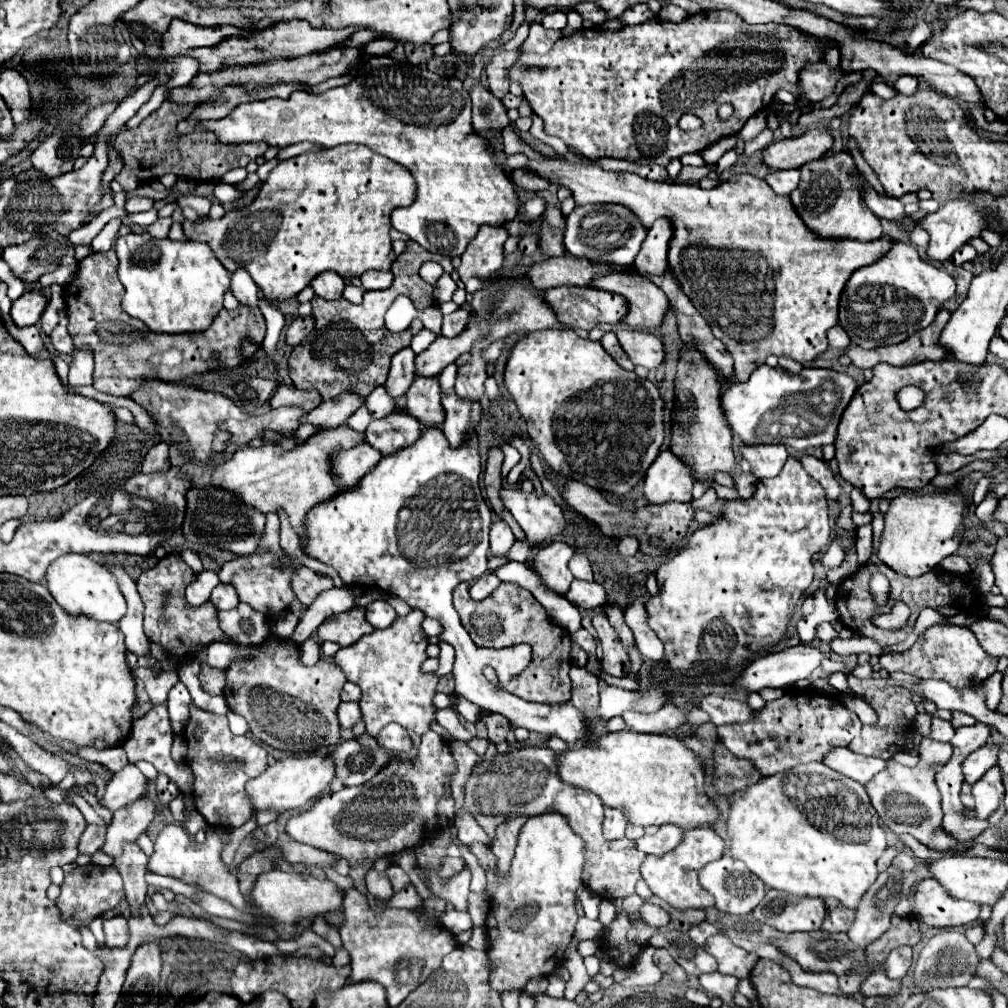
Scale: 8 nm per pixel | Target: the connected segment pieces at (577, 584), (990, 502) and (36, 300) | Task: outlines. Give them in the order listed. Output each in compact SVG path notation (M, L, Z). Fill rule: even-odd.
M574 579L571 583L569 592L565 594L565 598L575 604L577 608L589 610L589 608L601 608L609 598L603 590L603 586L599 586L597 582L587 582Z
M988 493L985 499L976 506L975 514L982 522L989 522L994 520L994 513L998 506L998 500L996 497Z
M25 292L23 296L19 296L17 300L13 300L11 306L11 318L15 322L15 326L25 328L25 326L33 326L39 322L41 312L45 310L47 300L41 292Z

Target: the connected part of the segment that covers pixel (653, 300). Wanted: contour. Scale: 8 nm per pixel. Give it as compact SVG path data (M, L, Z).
M611 270L603 276L593 278L587 286L593 290L613 292L627 300L627 314L623 320L625 328L655 328L661 324L663 314L669 306L669 300L663 290L657 288L651 280L633 274L633 270Z

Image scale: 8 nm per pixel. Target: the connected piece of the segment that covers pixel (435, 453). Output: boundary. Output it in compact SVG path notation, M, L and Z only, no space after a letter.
M425 428L417 444L399 450L397 454L383 456L377 466L365 474L359 484L351 490L345 490L309 510L305 516L305 538L301 538L303 556L321 560L333 566L339 578L349 586L361 588L379 588L383 592L395 594L403 598L411 608L421 610L423 614L437 618L443 626L443 634L439 638L455 648L455 694L467 698L483 710L497 712L505 716L513 726L523 726L531 732L543 732L549 736L557 736L565 740L569 746L583 740L587 734L585 716L577 712L577 708L569 702L565 704L535 704L525 702L497 686L491 686L483 676L483 668L491 666L493 670L515 670L515 674L523 672L531 662L529 644L509 646L505 650L489 650L477 646L469 632L463 628L457 612L451 604L453 588L467 580L473 582L487 572L487 550L489 550L489 526L491 526L491 508L485 504L479 490L479 454L477 454L477 436L473 436L467 444L453 450L449 448L441 428Z

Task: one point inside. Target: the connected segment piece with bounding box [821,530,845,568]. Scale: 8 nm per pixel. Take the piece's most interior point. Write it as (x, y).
(834, 556)

